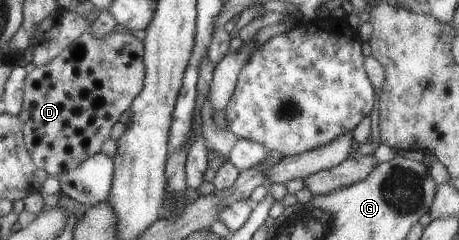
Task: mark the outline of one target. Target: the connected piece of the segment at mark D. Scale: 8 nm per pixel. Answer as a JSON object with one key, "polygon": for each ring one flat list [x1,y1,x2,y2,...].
{"polygon":[[87,30,46,65,30,70,23,81,21,110,17,118,21,121,25,148,34,167,56,178,100,153,100,147,109,139,119,116,130,109,132,100,140,93,143,77,143,42,130,33,113,31,99,37]]}

